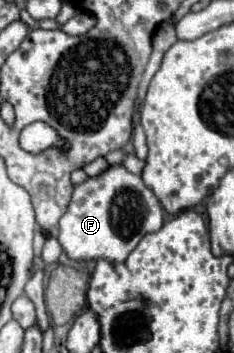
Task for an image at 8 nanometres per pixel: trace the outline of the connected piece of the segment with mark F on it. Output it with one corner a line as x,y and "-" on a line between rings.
109,166
103,174
89,178
73,190
71,204
59,220
59,244
71,260
109,260
123,262
141,238
163,226
163,208
157,196
143,184
141,176
131,174
125,166

